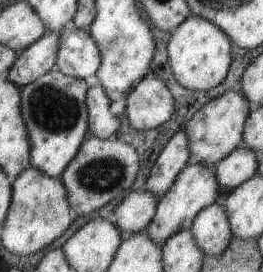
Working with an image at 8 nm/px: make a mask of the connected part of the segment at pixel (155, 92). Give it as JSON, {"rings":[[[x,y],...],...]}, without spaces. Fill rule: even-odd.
{"rings":[[[149,70],[135,84],[133,91],[126,97],[126,116],[128,123],[135,129],[153,129],[165,123],[173,115],[174,99],[161,81]]]}

